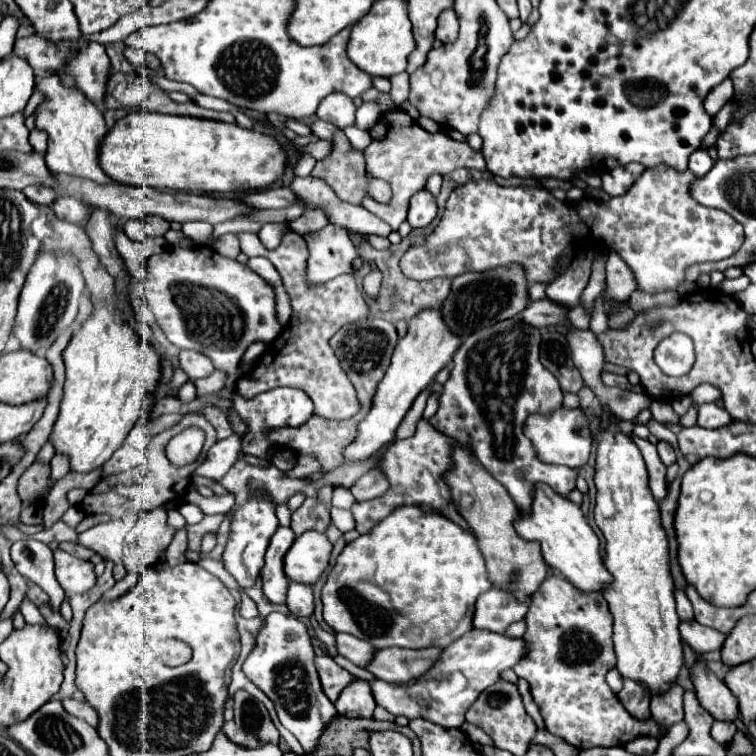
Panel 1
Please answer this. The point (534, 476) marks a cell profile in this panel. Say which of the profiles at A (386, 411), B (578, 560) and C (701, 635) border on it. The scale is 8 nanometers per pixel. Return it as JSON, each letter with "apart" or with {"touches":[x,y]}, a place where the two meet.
{"A":{"touches":[454,352]},"B":{"touches":[533,495]},"C":"apart"}

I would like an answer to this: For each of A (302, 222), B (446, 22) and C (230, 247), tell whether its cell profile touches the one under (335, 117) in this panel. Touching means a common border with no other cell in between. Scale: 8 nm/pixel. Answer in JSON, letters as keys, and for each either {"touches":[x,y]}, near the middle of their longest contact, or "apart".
{"A":"apart","B":"apart","C":"apart"}

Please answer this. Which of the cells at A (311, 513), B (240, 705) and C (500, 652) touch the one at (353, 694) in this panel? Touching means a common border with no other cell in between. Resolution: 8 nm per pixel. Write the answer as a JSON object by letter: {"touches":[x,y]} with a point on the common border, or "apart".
{"A":"apart","B":"apart","C":{"touches":[371,693]}}

